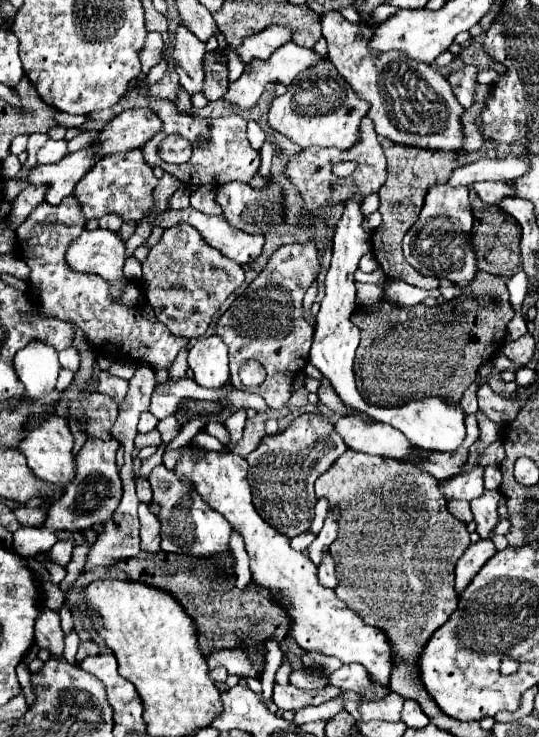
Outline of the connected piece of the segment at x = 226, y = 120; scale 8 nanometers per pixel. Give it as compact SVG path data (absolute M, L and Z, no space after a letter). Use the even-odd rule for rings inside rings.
M149 99L149 109L153 109L159 115L159 119L163 119L163 131L159 131L155 139L149 139L141 147L143 157L147 159L147 165L161 167L163 171L177 175L183 181L191 181L191 185L209 185L209 187L219 187L229 181L247 183L251 177L257 175L259 153L251 149L247 141L247 121L241 115L225 115L219 119L191 117L191 115L179 113L171 101L163 101L163 99ZM169 133L189 133L189 139L193 145L193 157L189 165L169 165L159 159L157 147L163 141L163 137Z

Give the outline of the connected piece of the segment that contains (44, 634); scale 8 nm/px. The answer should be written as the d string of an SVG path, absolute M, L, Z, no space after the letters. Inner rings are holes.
M41 609L35 623L35 645L47 649L51 657L63 657L63 631L59 625L59 613L51 609Z

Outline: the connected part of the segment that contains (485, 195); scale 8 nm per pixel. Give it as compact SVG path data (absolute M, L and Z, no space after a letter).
M483 181L475 183L475 191L487 205L499 205L505 197L515 197L515 187L511 181Z

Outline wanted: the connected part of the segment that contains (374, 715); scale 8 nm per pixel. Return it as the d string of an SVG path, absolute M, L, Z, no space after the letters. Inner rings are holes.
M389 693L383 701L379 703L361 703L361 715L365 721L371 719L381 719L381 721L399 721L401 719L401 707L403 707L403 697L397 693Z

